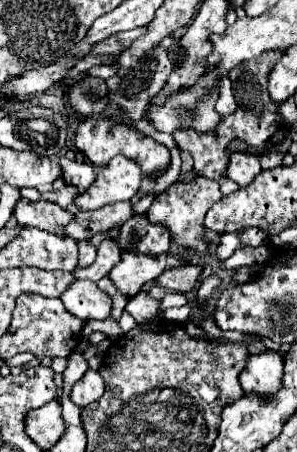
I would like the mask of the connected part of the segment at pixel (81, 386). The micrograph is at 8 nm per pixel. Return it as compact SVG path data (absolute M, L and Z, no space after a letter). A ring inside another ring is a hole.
M87 370L71 388L71 402L79 408L85 408L87 404L99 400L105 392L105 382L99 376L97 370Z

